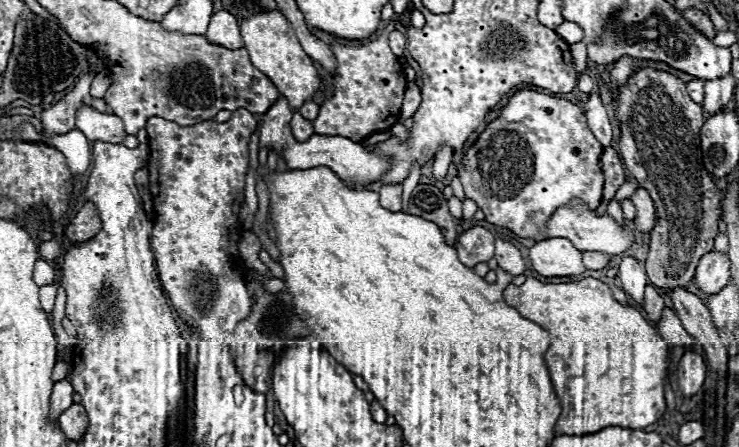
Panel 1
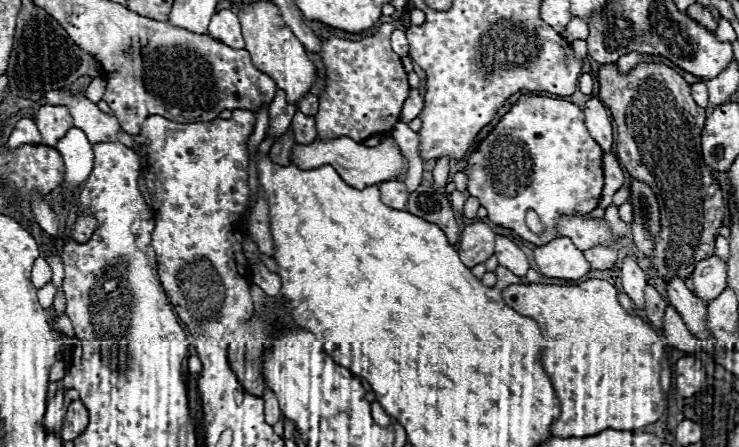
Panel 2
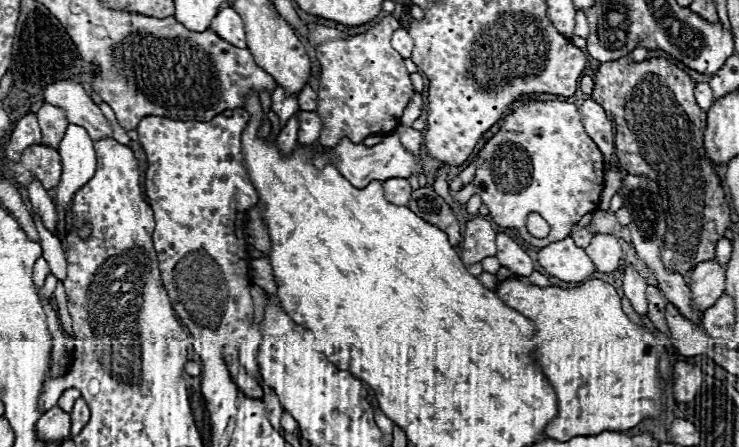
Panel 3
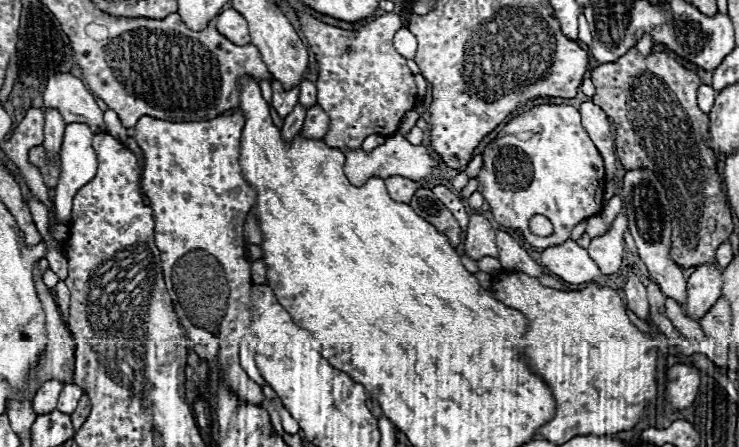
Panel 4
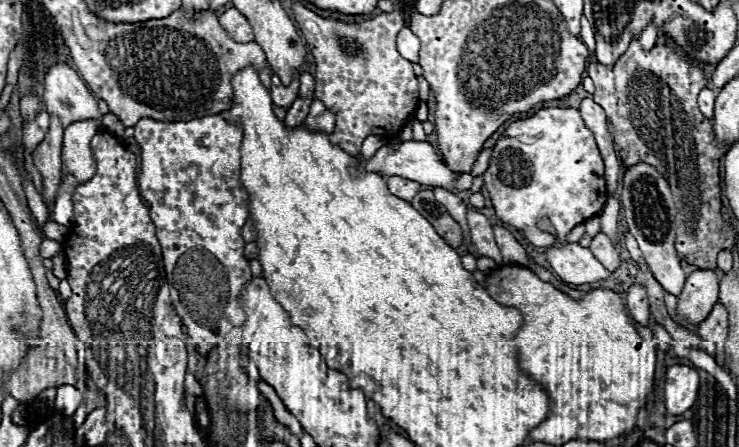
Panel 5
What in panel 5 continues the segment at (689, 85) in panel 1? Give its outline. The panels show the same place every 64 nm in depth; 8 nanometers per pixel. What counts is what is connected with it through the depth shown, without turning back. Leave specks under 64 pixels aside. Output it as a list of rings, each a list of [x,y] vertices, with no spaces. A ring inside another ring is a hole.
[[[704,88],[698,96],[698,106],[702,110],[702,114],[706,118],[712,118],[714,116],[714,92],[710,88]]]

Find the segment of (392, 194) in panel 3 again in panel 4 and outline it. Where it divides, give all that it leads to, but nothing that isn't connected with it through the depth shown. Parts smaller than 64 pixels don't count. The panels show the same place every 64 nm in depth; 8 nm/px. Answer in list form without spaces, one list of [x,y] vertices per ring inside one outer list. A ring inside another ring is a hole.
[[[392,176],[392,178],[386,178],[384,182],[386,182],[386,188],[388,188],[390,198],[396,200],[396,202],[404,202],[404,204],[410,202],[412,194],[414,194],[414,192],[418,190],[418,186],[420,186],[420,184],[408,180],[408,178],[402,178],[402,176]]]

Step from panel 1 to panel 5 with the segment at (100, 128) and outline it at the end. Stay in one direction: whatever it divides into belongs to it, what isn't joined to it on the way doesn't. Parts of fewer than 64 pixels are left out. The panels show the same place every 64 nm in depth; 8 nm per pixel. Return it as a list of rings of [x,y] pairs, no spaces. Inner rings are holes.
[[[56,64],[44,78],[44,104],[64,126],[82,120],[102,120],[96,98],[80,76],[66,64]]]

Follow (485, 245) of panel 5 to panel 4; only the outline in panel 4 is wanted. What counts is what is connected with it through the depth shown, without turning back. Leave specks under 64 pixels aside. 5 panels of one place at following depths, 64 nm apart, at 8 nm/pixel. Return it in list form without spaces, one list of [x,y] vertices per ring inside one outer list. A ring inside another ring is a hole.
[[[472,214],[466,230],[466,242],[464,242],[464,256],[472,260],[480,260],[484,256],[498,256],[498,248],[494,242],[494,228],[490,220],[486,220],[482,214]]]

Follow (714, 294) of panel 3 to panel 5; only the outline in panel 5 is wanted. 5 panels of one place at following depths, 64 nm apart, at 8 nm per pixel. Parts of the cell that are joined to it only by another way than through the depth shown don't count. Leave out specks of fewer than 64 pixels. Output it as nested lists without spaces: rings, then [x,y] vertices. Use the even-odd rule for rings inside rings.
[[[702,268],[692,272],[678,296],[678,314],[690,324],[700,324],[718,302],[718,282],[714,270]]]

